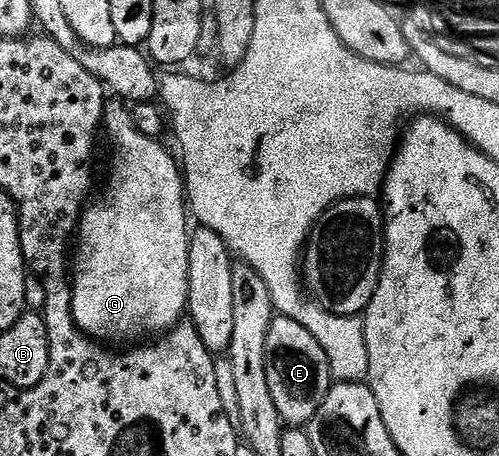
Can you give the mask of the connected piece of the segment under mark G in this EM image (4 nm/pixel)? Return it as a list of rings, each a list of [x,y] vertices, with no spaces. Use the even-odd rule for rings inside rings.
[[[107,103],[104,117],[104,132],[110,135],[110,144],[114,147],[114,153],[110,156],[106,193],[83,211],[76,229],[78,249],[72,252],[72,284],[75,288],[72,310],[79,320],[79,330],[90,339],[110,346],[130,346],[155,334],[169,332],[186,312],[190,249],[190,232],[186,228],[188,197],[184,172],[175,153],[170,153],[161,144],[161,139],[140,134],[140,130],[134,128],[130,108],[125,103],[115,103]]]

